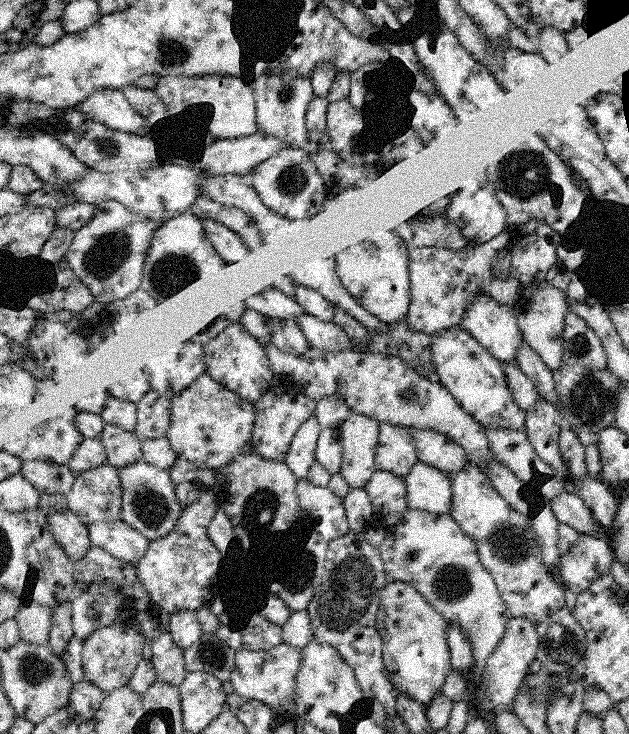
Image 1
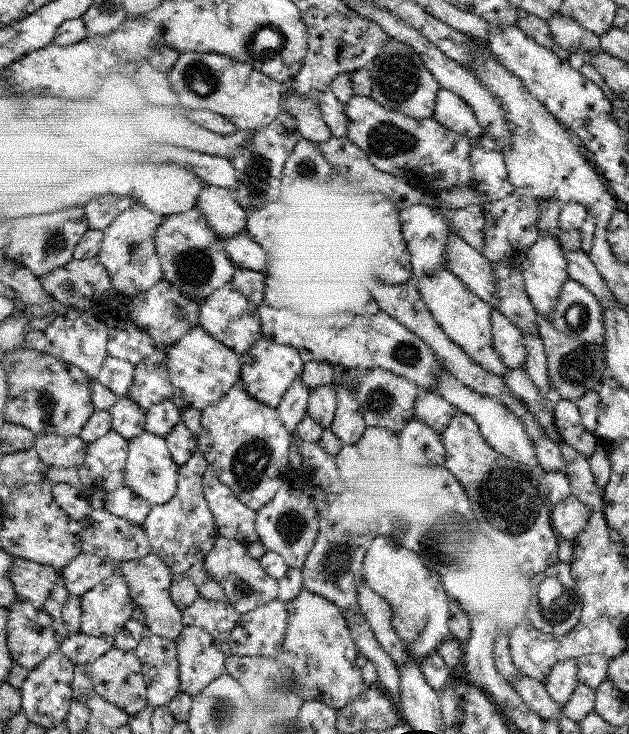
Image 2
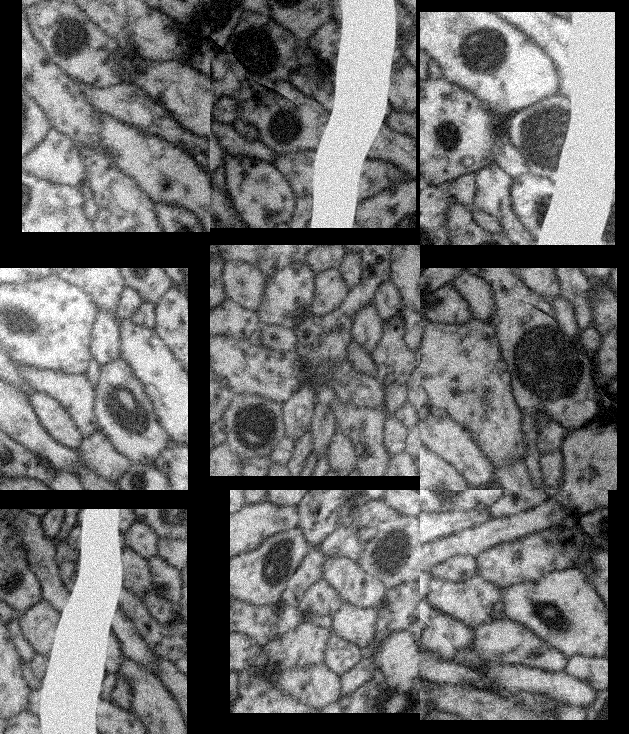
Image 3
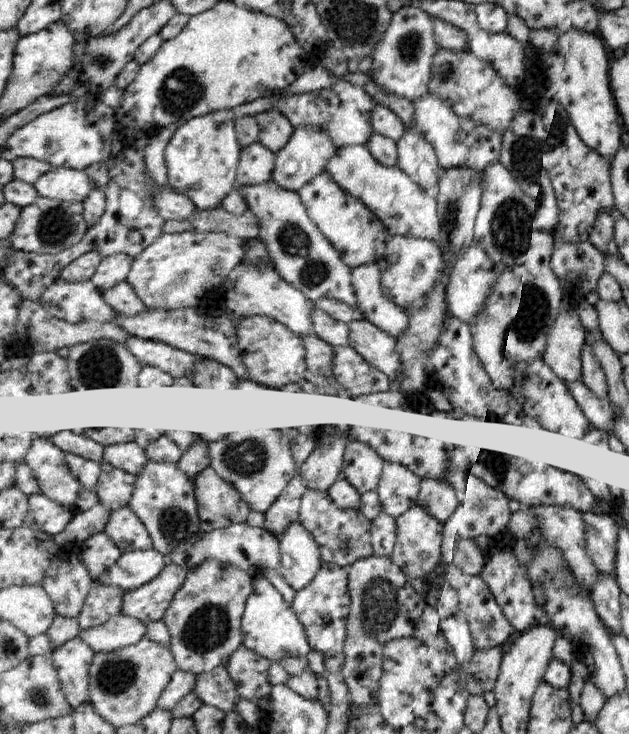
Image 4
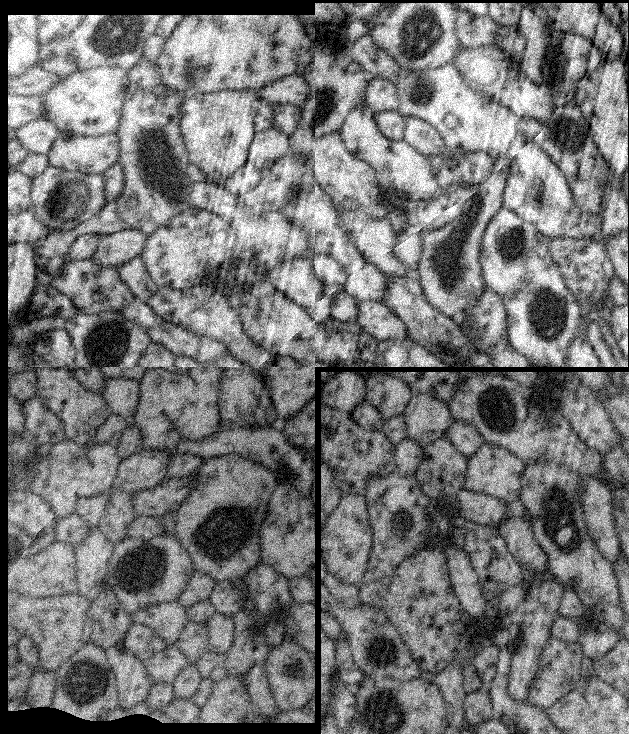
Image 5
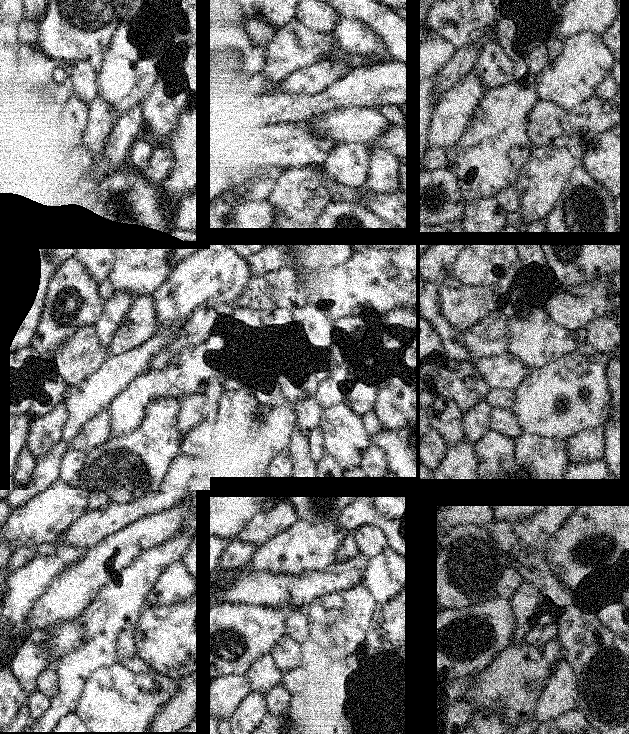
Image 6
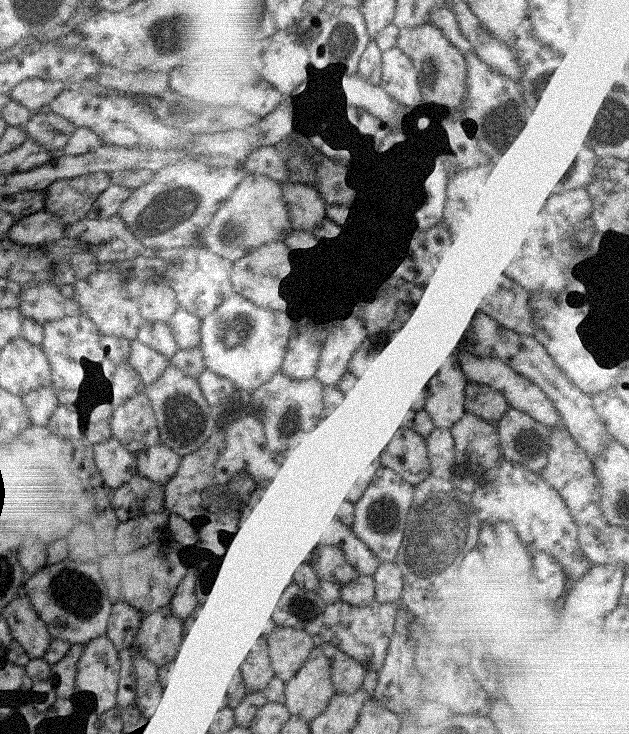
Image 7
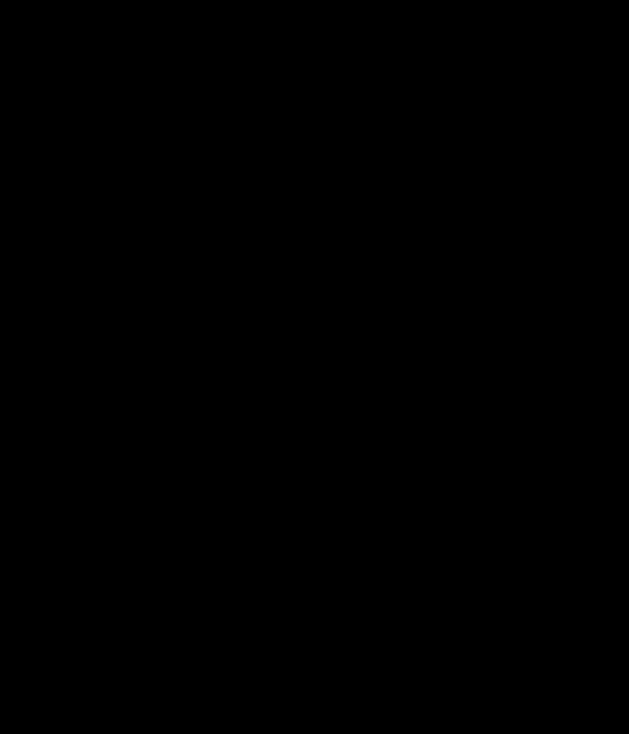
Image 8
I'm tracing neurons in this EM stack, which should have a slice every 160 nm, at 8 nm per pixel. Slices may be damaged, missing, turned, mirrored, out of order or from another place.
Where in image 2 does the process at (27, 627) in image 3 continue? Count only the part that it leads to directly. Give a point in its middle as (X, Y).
(289, 524)

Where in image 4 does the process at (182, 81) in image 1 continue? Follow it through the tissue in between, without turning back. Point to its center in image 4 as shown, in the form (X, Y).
(275, 131)

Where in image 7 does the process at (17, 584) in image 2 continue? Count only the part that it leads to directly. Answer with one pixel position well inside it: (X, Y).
(82, 542)

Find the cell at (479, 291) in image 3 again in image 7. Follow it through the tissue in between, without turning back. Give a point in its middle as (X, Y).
(522, 394)

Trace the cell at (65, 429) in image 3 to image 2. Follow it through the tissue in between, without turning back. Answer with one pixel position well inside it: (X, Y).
(508, 340)

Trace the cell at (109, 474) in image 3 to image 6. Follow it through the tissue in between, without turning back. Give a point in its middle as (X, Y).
(83, 355)

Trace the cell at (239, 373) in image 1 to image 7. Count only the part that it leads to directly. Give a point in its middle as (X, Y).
(270, 277)

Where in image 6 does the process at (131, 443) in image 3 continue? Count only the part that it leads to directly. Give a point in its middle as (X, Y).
(72, 300)

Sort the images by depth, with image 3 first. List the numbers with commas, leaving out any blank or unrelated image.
3, 6, 2, 1, 7, 4, 5

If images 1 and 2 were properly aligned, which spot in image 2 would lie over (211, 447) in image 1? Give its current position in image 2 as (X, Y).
(212, 399)

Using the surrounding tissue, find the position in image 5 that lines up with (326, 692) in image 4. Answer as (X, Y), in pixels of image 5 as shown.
(336, 619)

